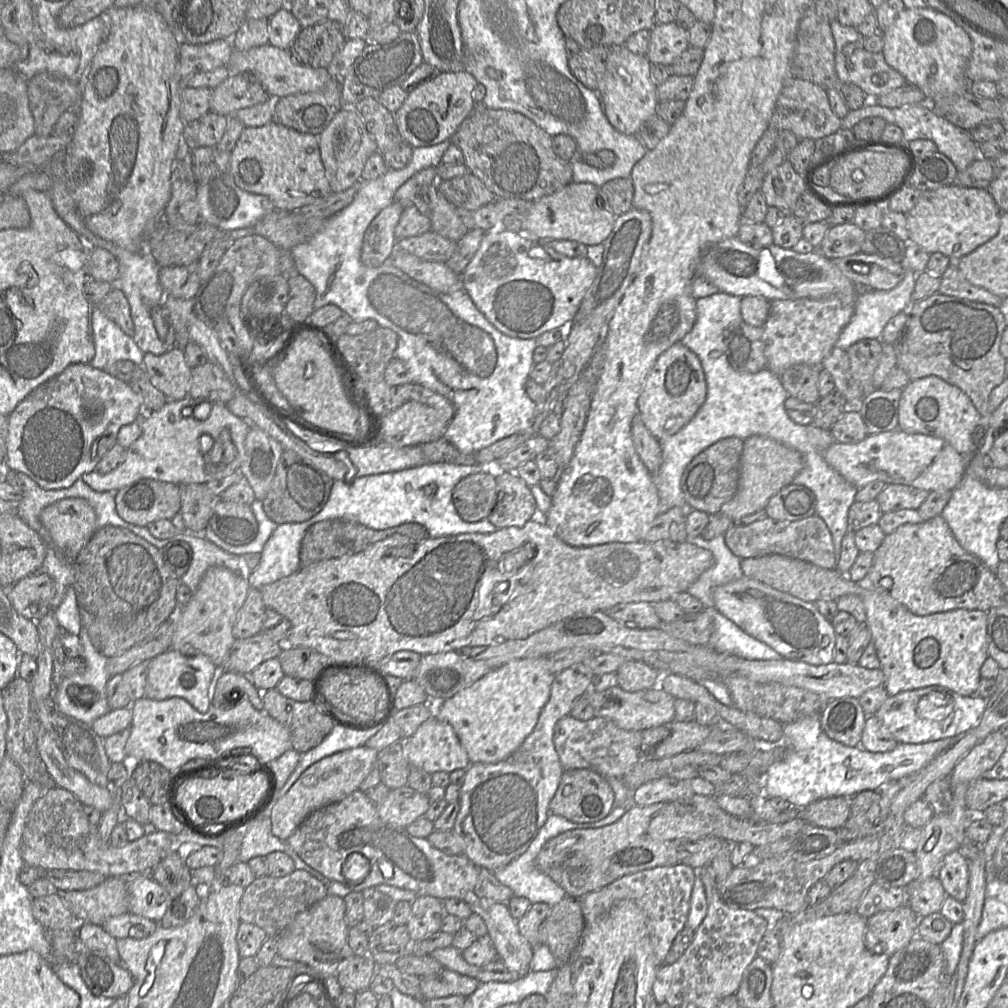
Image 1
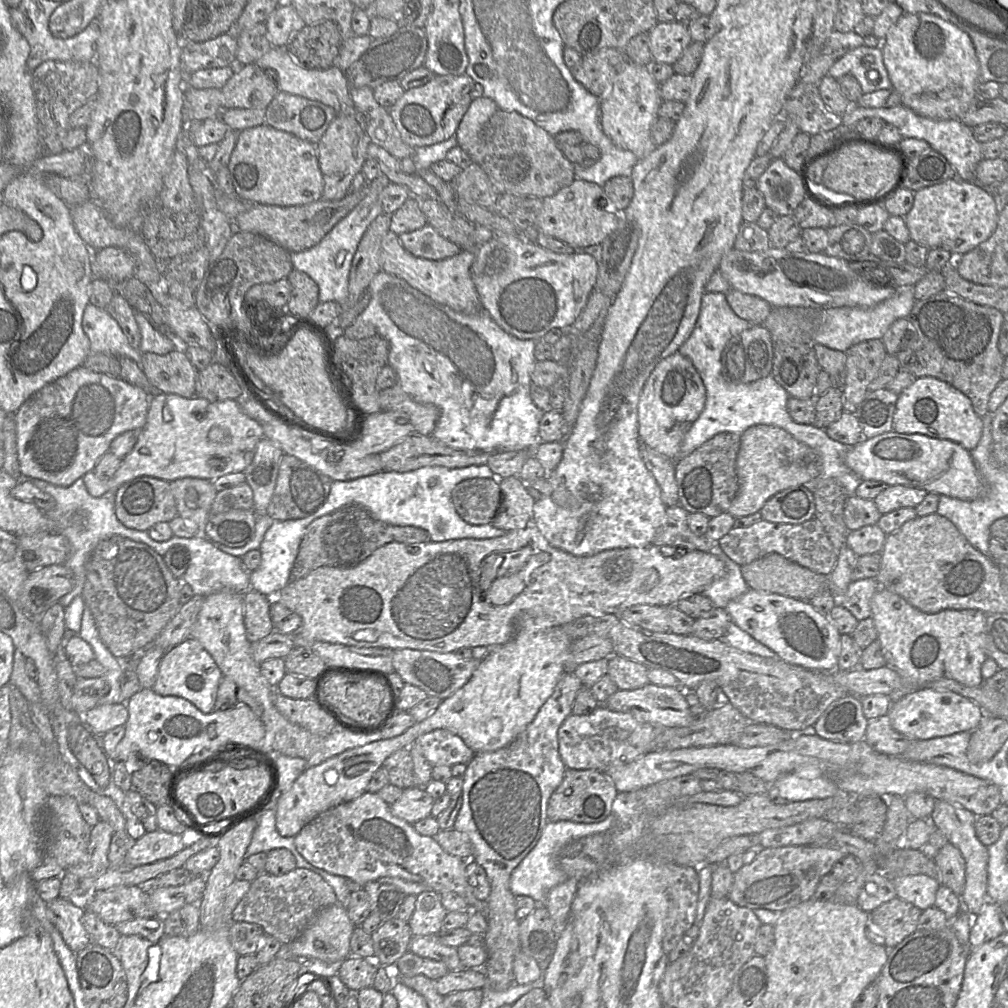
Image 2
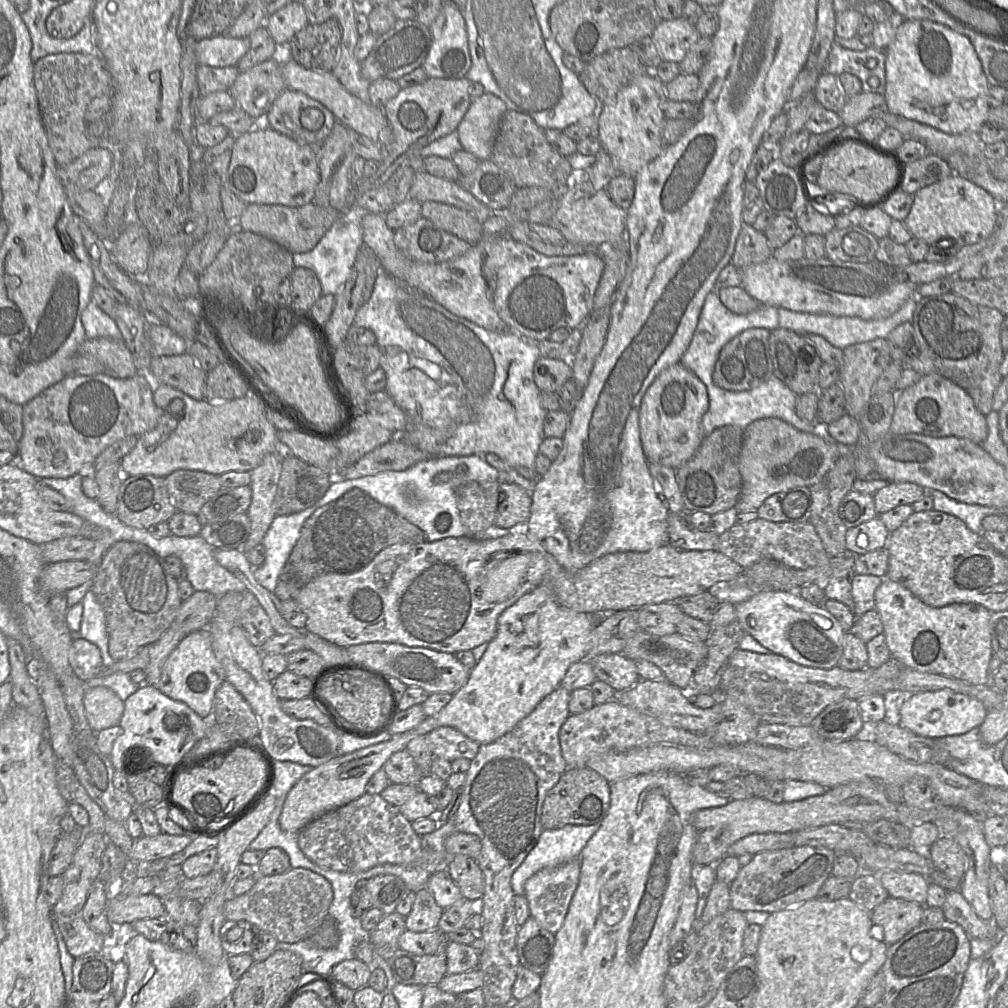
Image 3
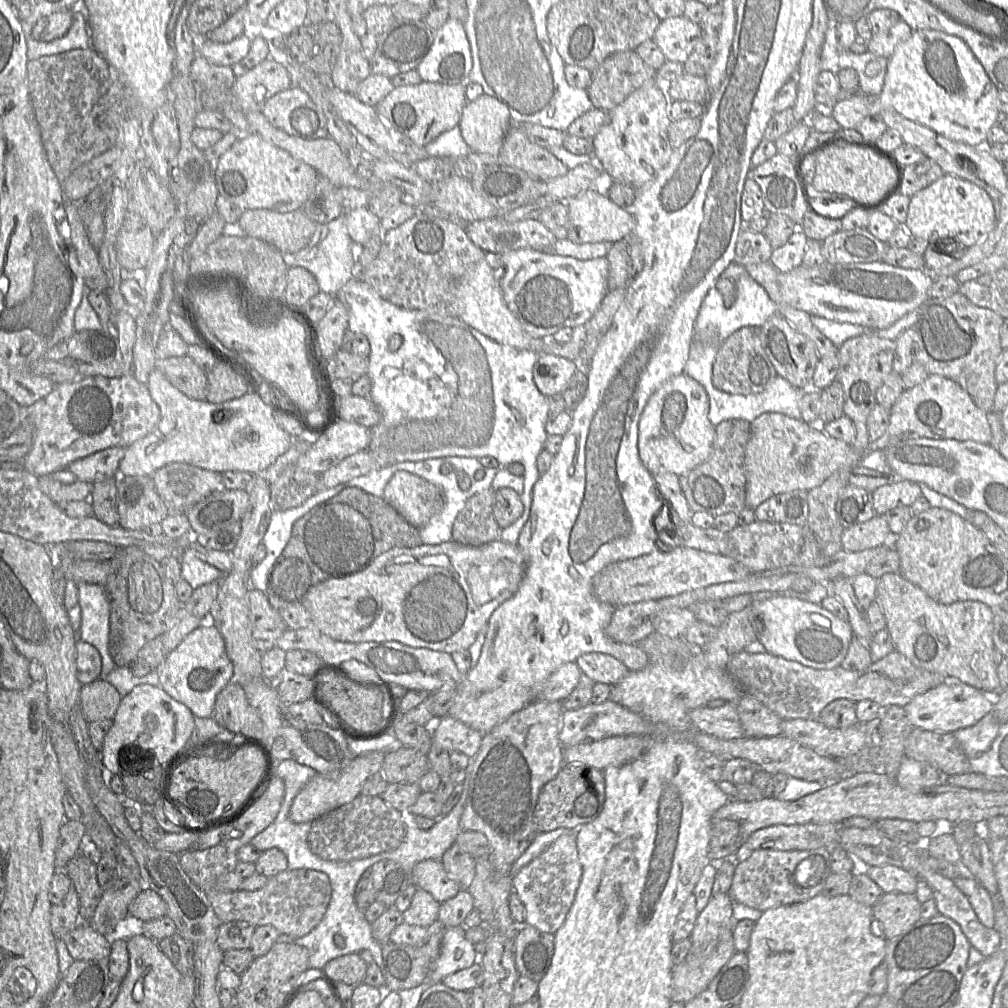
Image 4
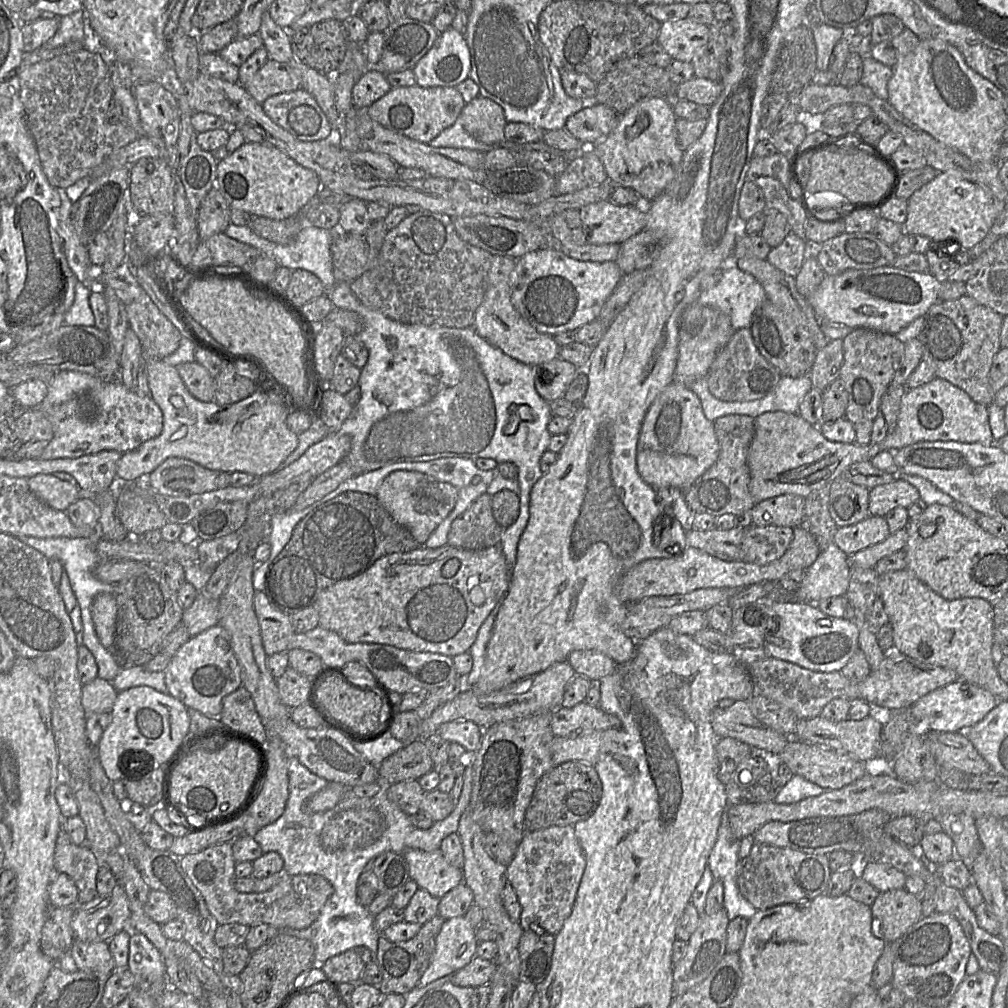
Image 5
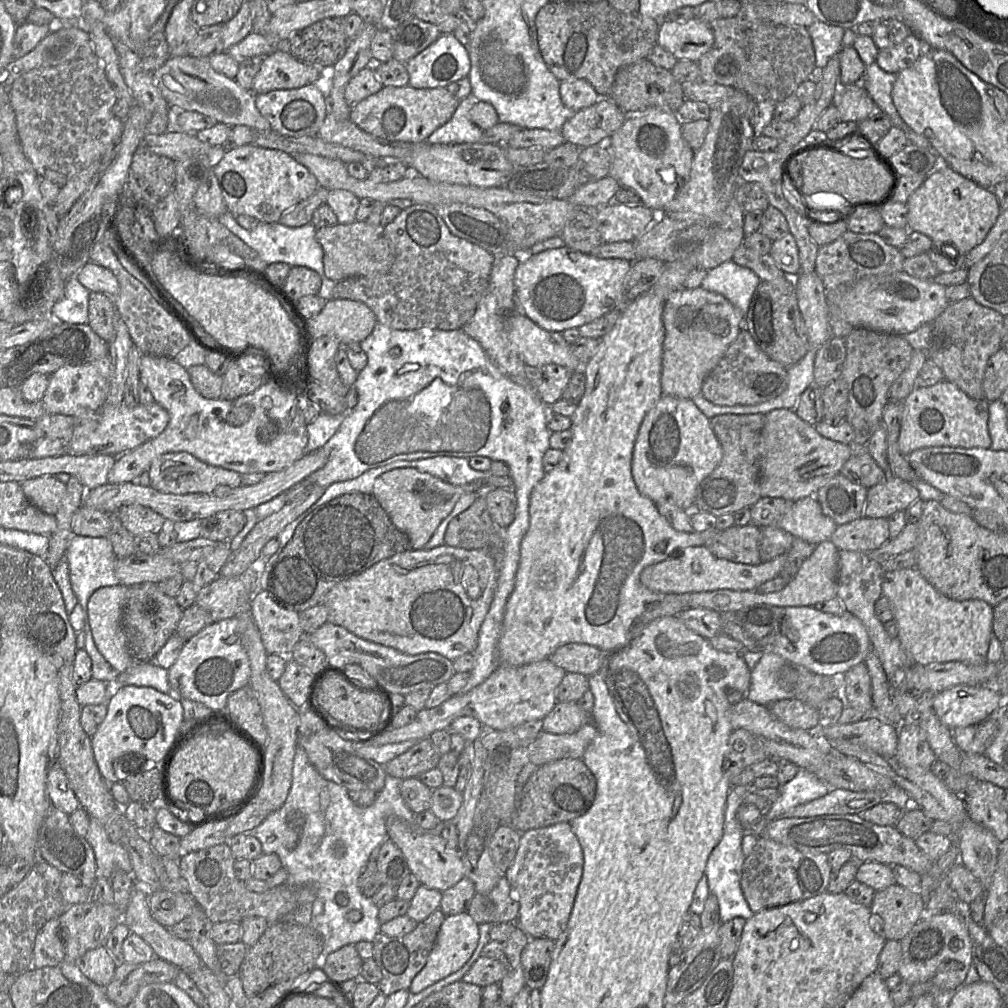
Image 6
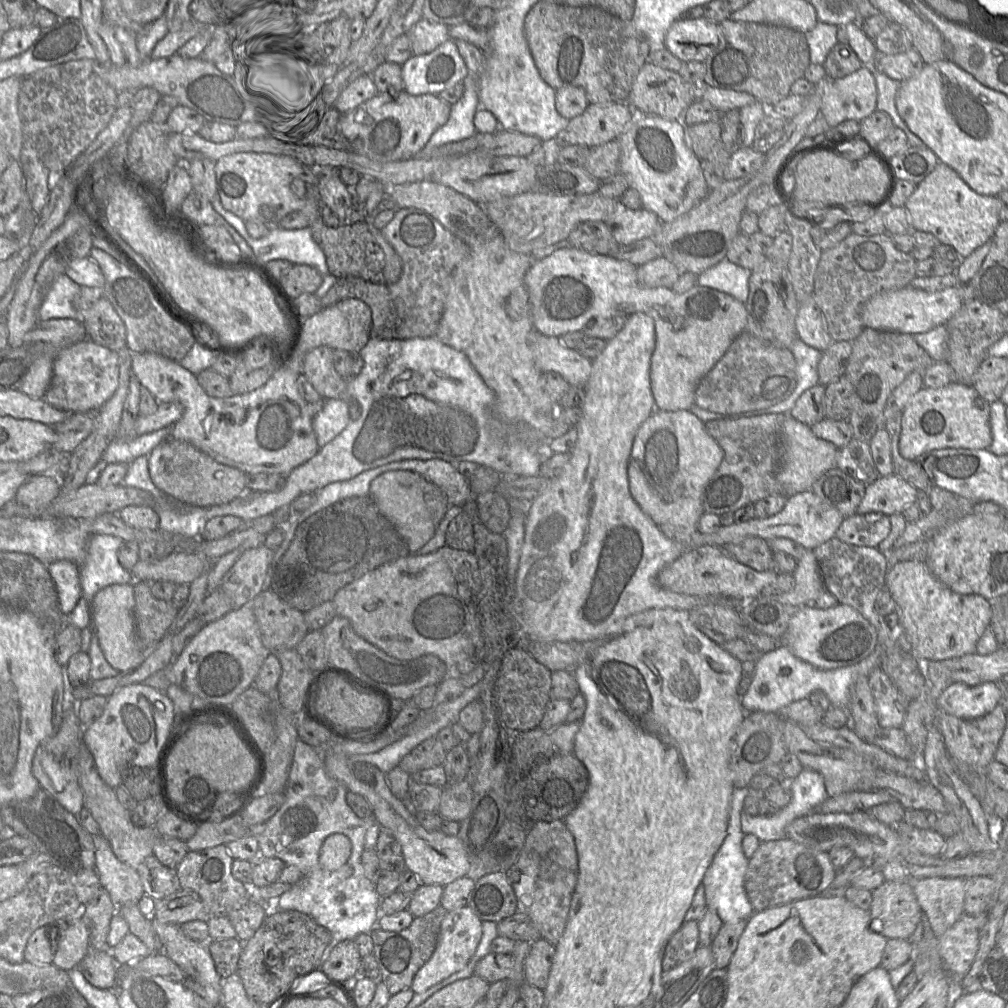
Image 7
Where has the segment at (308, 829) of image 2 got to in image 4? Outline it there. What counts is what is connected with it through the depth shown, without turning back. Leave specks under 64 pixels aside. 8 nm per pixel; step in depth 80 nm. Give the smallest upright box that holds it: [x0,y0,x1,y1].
[307,795,405,862]

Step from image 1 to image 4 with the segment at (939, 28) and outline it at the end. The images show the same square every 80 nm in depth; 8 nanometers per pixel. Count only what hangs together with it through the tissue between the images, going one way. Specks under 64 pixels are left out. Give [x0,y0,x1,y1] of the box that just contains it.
[869,30,1001,146]

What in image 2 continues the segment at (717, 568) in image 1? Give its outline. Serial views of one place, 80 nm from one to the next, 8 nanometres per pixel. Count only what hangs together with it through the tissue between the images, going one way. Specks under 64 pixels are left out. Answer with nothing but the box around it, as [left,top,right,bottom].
[701,543,750,608]

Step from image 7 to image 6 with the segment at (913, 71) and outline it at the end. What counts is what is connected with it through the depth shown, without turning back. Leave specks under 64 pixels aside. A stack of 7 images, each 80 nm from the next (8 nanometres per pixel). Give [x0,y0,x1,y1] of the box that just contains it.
[875,33,923,74]

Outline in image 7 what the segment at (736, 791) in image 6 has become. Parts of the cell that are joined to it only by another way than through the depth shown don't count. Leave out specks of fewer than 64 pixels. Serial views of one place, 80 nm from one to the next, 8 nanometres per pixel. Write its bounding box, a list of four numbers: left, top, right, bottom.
[702,786,754,924]

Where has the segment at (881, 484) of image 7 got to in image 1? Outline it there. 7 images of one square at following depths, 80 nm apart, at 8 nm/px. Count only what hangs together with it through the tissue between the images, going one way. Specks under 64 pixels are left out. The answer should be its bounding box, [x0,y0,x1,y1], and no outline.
[876,484,929,513]

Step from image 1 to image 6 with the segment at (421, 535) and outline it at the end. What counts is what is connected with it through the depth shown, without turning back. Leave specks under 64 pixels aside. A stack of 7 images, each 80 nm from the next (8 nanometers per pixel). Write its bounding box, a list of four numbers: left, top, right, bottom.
[265,493,410,613]

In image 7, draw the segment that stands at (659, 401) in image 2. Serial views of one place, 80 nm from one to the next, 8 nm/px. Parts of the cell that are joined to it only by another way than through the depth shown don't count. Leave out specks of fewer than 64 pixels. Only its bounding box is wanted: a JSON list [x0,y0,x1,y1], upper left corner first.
[628,410,723,532]

